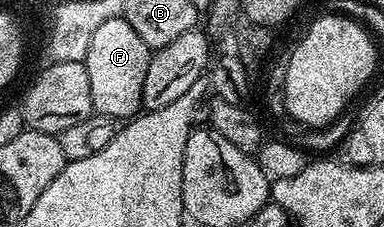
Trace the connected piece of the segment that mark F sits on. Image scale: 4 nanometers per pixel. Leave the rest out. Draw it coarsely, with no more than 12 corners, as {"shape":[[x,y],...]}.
{"shape":[[124,17],[96,29],[85,64],[97,114],[143,110],[152,48]]}

